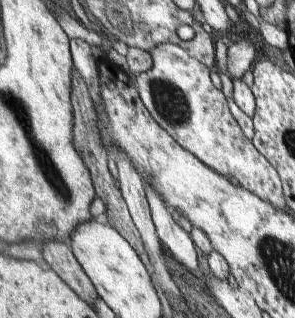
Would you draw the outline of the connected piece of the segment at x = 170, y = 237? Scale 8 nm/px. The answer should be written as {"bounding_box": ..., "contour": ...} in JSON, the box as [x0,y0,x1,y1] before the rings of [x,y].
{"bounding_box":[144,180,199,277],"contour":[[[147,180],[144,184],[152,221],[162,246],[181,266],[199,277],[199,262],[197,261],[199,256],[197,256],[195,243],[190,234],[173,220],[171,211],[165,206],[164,200],[156,189],[151,187]]]}

